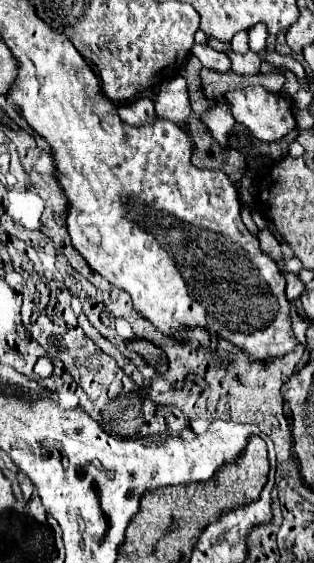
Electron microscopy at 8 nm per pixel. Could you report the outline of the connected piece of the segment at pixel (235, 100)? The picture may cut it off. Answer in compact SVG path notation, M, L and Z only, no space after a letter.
M250 86L244 90L228 92L228 106L230 106L230 114L234 116L236 122L244 124L254 137L265 142L281 140L296 126L294 116L292 116L292 104L278 94L268 94L260 86L254 86L254 88Z

